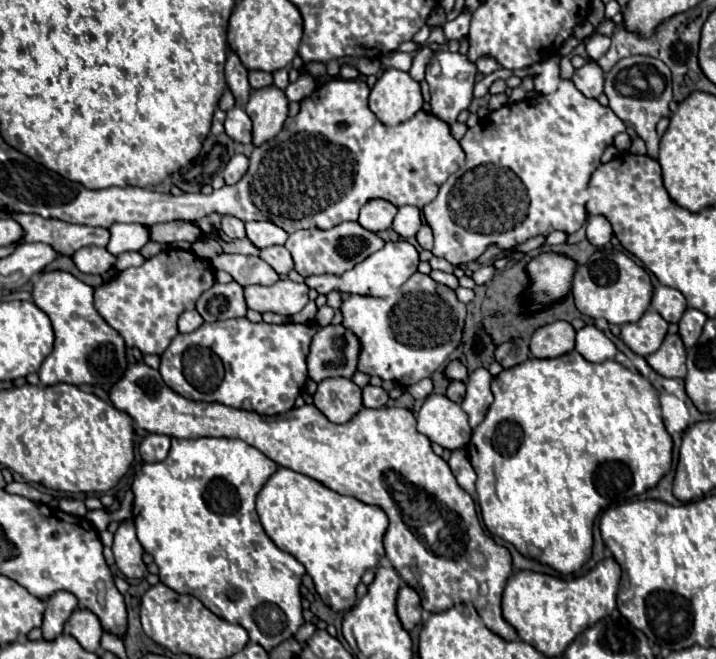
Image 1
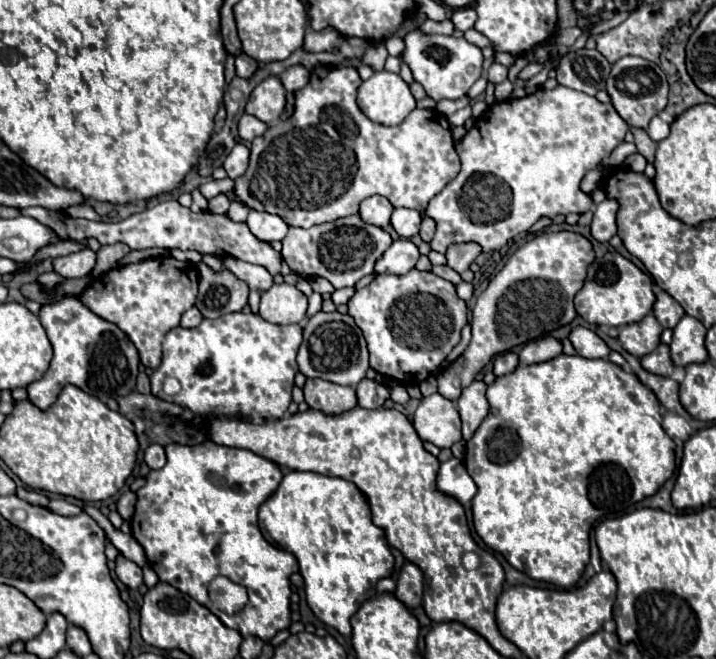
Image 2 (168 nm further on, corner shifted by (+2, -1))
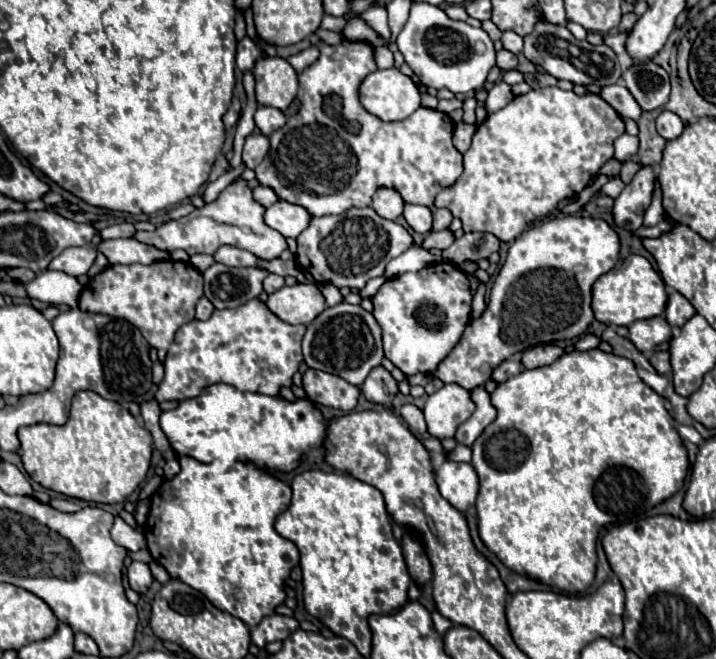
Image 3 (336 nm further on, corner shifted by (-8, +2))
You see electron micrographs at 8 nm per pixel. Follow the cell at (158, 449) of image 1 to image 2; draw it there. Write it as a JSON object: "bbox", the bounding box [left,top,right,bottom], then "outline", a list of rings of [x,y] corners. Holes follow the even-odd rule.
{"bbox":[144,445,166,469],"outline":[[[150,445],[144,453],[144,461],[148,463],[150,469],[162,469],[166,465],[166,455],[162,445]]]}

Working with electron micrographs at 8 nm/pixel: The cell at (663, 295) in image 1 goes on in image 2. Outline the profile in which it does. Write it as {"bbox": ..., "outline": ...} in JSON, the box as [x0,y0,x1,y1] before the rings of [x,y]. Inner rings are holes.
{"bbox":[654,291,684,329],"outline":[[[660,291],[656,295],[656,303],[654,303],[654,317],[658,319],[658,323],[662,327],[674,329],[676,323],[684,317],[684,309],[666,291]]]}

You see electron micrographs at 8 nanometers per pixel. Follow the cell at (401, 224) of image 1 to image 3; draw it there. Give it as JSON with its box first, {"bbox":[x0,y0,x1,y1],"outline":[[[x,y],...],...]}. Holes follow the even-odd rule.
{"bbox":[404,204,432,234],"outline":[[[406,204],[404,206],[404,218],[408,222],[408,226],[414,232],[420,234],[428,234],[432,230],[432,212],[426,206],[420,204]]]}

